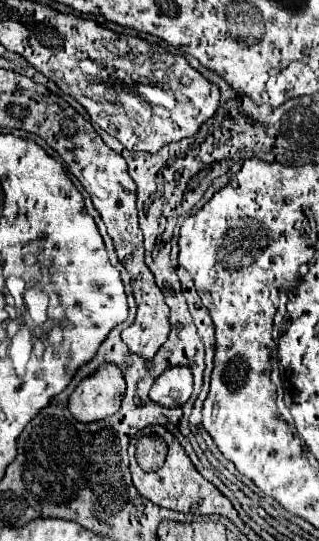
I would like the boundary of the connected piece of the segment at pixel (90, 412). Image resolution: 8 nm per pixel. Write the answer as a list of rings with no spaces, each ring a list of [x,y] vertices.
[[[106,364],[80,382],[70,396],[68,408],[78,422],[90,424],[116,414],[124,394],[126,382],[122,370],[114,364]]]

